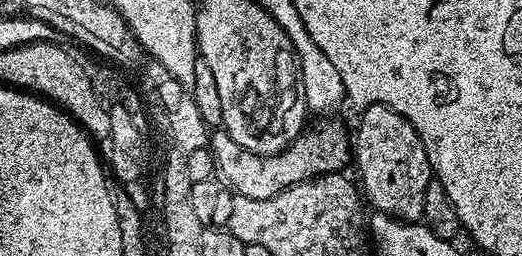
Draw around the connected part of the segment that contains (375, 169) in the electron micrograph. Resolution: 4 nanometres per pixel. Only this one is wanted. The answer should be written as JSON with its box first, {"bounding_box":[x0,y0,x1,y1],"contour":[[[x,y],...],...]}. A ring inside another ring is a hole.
{"bounding_box":[355,102,435,223],"contour":[[[381,102],[366,105],[362,110],[365,111],[361,114],[361,127],[358,128],[357,134],[355,130],[355,166],[357,162],[358,168],[361,169],[359,186],[368,205],[370,202],[374,211],[389,214],[402,222],[420,223],[425,216],[427,184],[435,178],[433,167],[429,165],[429,151],[425,149],[417,130],[397,110],[387,108]]]}

